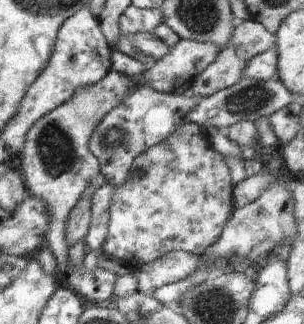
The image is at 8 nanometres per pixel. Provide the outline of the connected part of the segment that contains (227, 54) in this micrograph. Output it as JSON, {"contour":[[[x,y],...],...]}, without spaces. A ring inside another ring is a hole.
{"contour":[[[245,19],[238,21],[227,46],[217,55],[215,62],[210,64],[196,79],[193,86],[189,89],[190,95],[199,95],[208,97],[220,90],[232,87],[241,81],[241,71],[245,63],[250,61],[254,56],[262,52],[275,48],[275,36],[273,36],[263,25],[257,21]]]}

